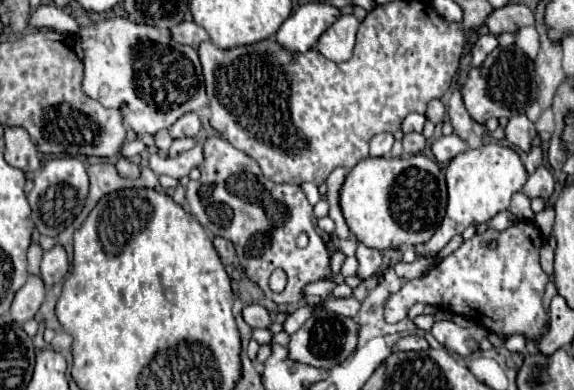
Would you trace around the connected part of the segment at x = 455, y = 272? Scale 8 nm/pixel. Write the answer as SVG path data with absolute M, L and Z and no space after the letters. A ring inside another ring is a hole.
M516 221L504 231L486 229L484 233L476 233L472 239L466 239L454 253L422 277L406 281L402 289L388 299L386 321L396 323L406 317L414 303L428 303L448 313L462 315L492 333L506 337L522 333L526 339L540 339L548 331L548 313L542 307L542 295L548 279L538 259L538 249L542 245L540 231L534 227L534 245L534 237L526 233L526 227L530 227L530 223ZM490 239L498 239L496 249L486 247L486 241Z

